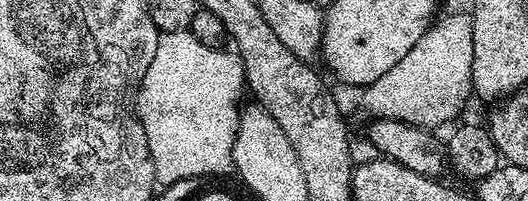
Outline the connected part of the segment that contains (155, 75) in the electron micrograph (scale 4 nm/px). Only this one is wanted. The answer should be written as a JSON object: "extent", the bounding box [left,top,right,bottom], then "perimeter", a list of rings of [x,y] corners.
{"extent":[135,29,245,184],"perimeter":[[[190,29],[160,34],[157,53],[153,53],[153,62],[135,97],[135,111],[145,129],[145,141],[149,141],[149,153],[153,157],[156,184],[179,183],[198,175],[223,175],[232,170],[231,154],[242,95],[245,95],[243,63],[234,50],[201,45]]]}

